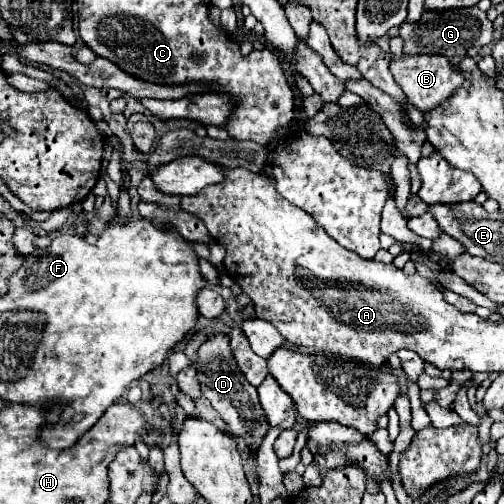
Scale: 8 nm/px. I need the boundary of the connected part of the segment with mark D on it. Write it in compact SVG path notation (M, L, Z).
M212 333L200 349L198 349L198 359L196 359L196 371L198 371L198 381L202 387L202 395L212 403L214 409L222 415L222 419L228 423L228 431L234 435L240 447L248 447L250 443L260 445L264 435L268 433L268 423L264 417L264 411L258 401L256 387L250 385L240 371L226 333Z

